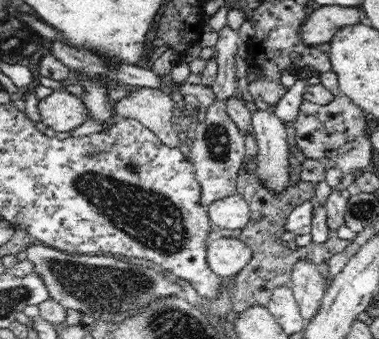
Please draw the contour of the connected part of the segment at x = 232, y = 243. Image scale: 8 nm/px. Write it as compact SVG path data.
M214 236L207 246L209 268L223 280L231 280L249 263L251 248L239 238Z

